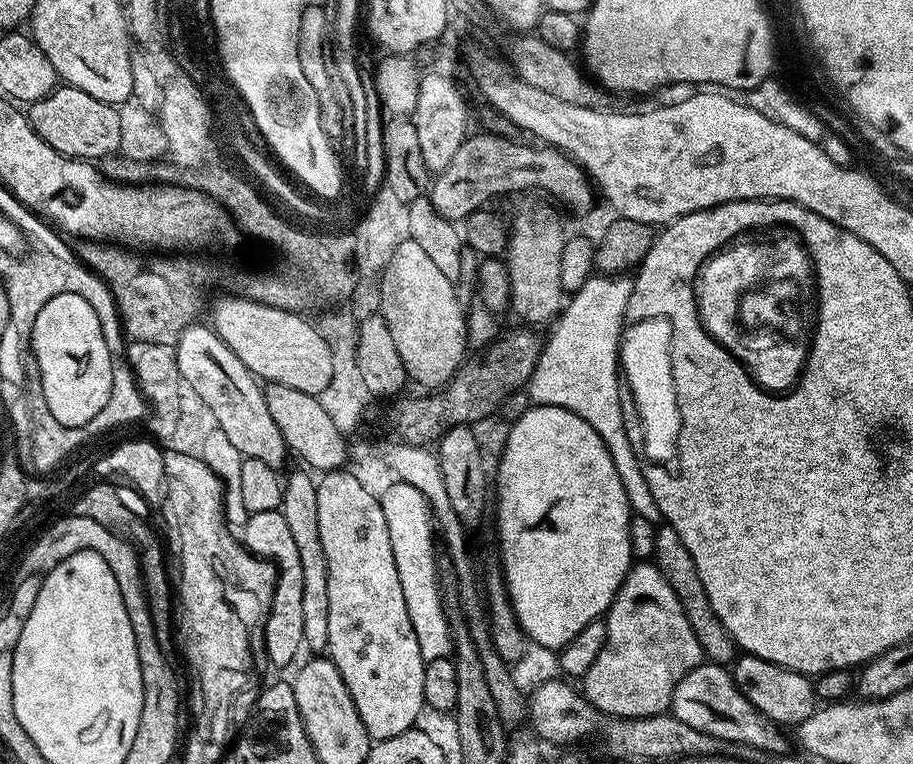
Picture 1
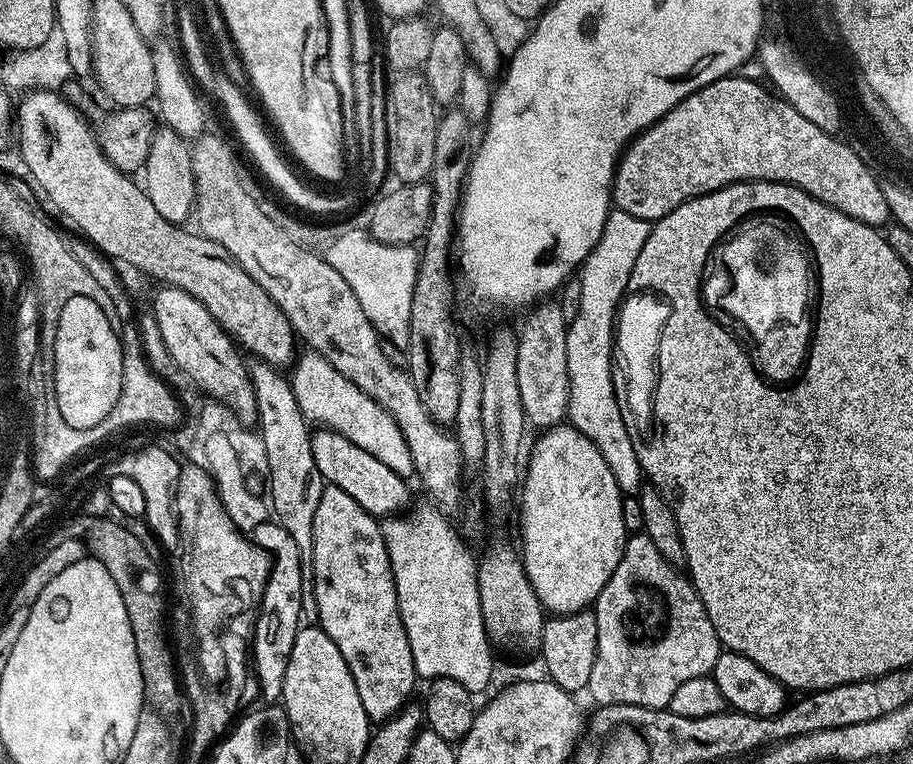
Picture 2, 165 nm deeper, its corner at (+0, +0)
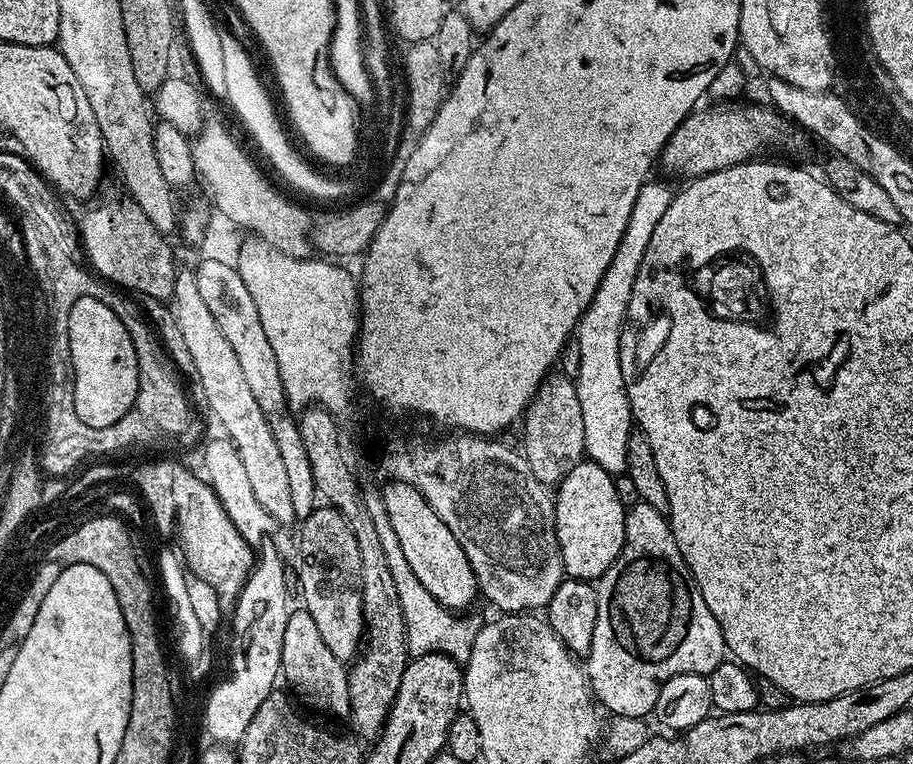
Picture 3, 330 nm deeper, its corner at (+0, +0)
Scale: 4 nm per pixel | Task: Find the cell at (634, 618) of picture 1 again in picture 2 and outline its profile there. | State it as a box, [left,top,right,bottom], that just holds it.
[588,534,720,708]

